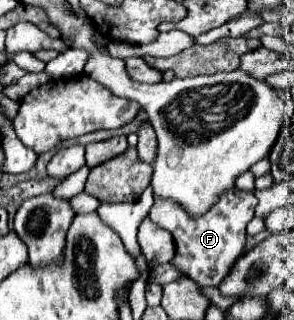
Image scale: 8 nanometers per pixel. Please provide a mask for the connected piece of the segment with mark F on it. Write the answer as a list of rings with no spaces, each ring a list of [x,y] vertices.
[[[231,187],[229,191],[221,193],[217,203],[199,217],[191,217],[187,211],[181,209],[179,203],[167,201],[155,195],[155,203],[149,211],[149,219],[159,227],[167,229],[175,241],[175,257],[171,263],[189,279],[193,279],[201,287],[217,287],[235,261],[245,255],[247,233],[245,227],[253,219],[253,209],[257,205],[257,197],[253,191],[241,191]]]

